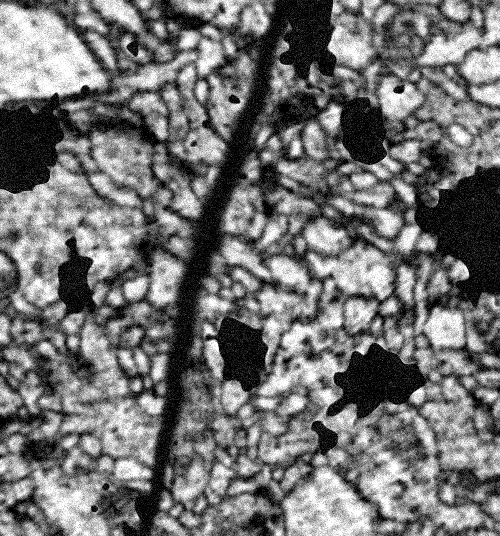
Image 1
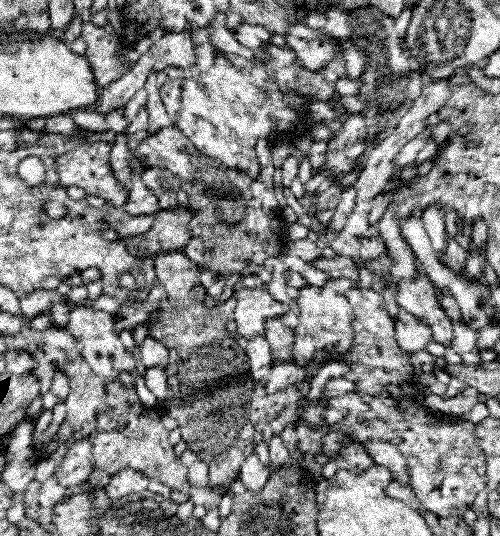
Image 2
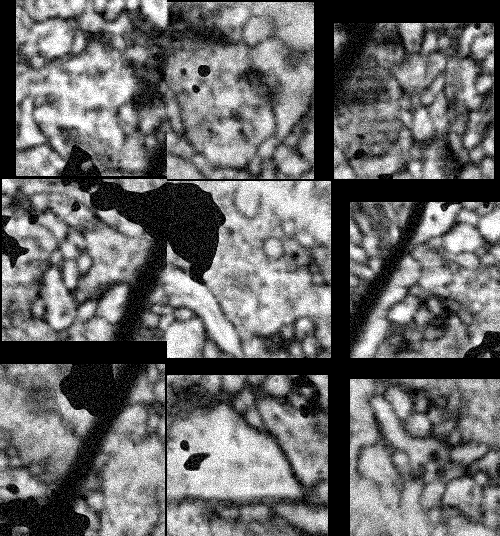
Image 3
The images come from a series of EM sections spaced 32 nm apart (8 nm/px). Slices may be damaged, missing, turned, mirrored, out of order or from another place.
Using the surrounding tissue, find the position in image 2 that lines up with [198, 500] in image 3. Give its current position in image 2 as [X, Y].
[15, 115]

